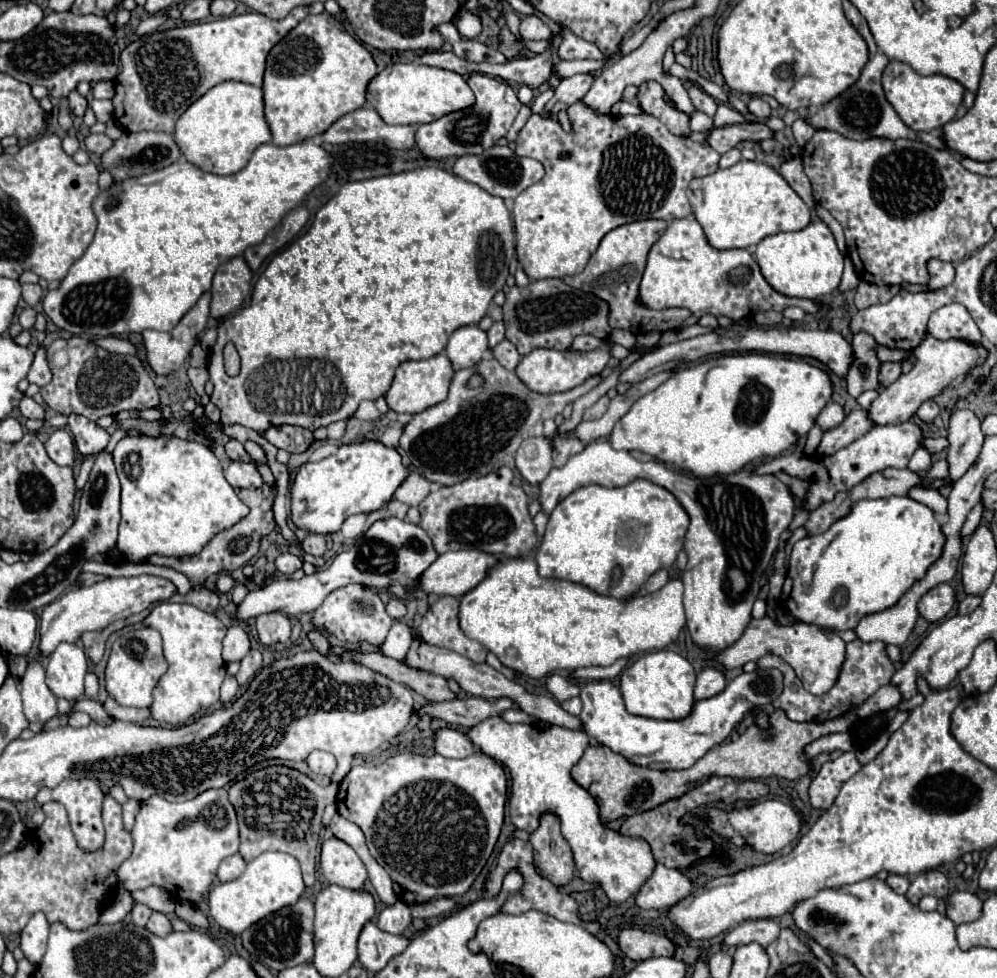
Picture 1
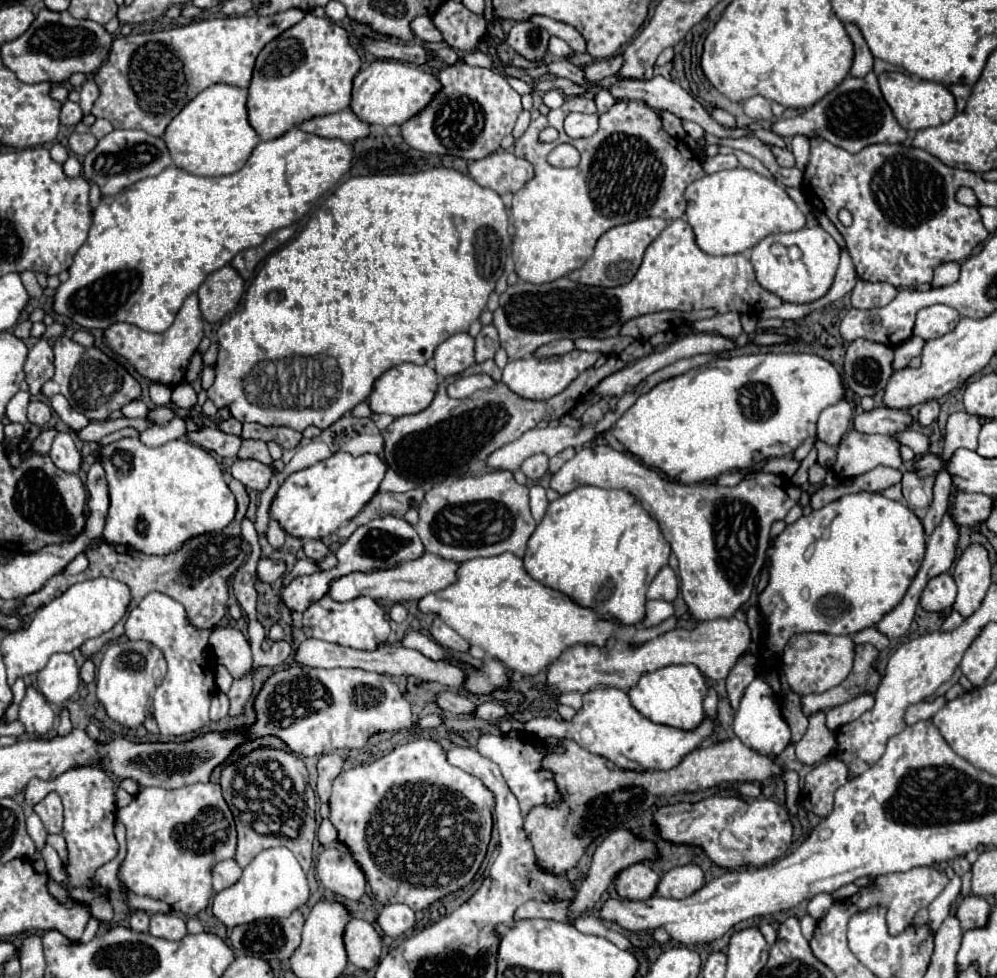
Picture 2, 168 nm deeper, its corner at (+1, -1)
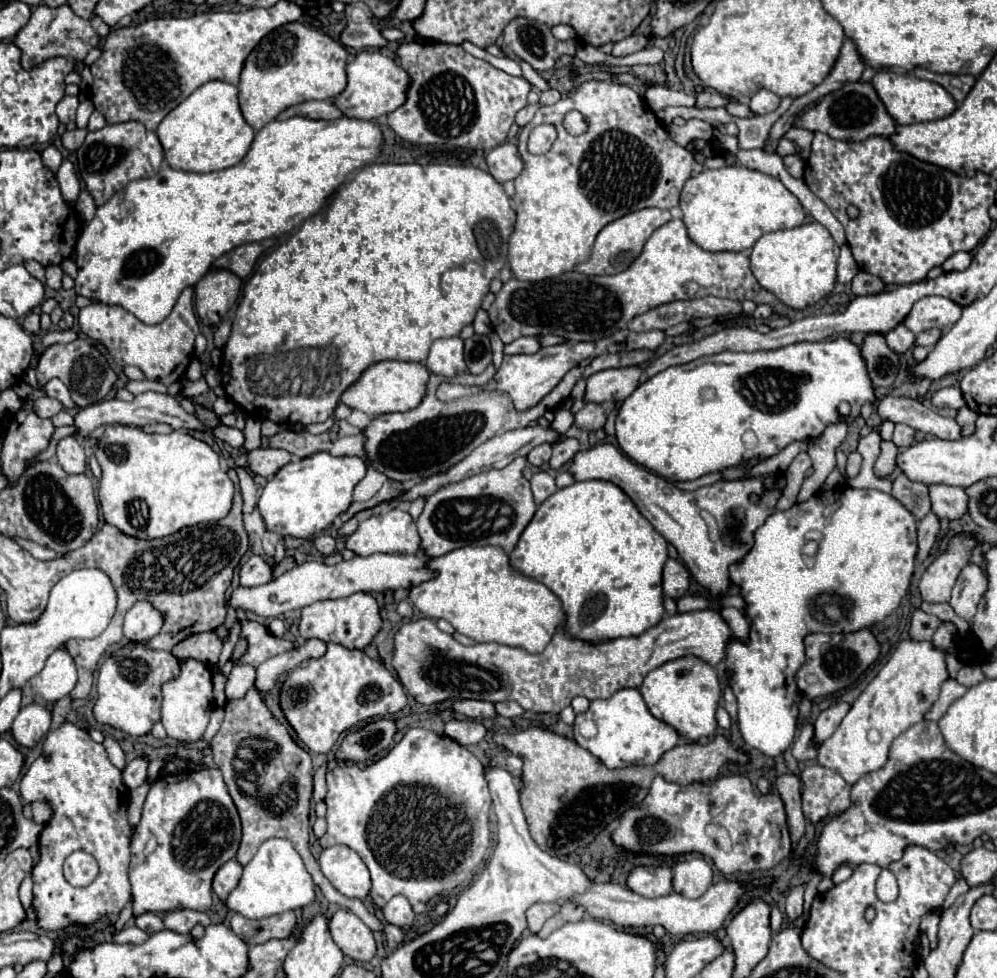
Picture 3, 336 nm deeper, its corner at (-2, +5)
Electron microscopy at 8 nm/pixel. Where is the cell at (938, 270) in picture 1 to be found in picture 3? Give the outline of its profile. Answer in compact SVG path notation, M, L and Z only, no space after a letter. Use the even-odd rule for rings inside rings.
M958 252L942 264L942 270L944 272L960 272L960 270L966 270L968 266L970 266L970 254L968 252Z

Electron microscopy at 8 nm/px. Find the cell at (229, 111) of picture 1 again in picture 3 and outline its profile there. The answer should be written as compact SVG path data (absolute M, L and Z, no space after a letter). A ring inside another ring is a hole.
M222 80L206 82L198 90L194 90L182 104L178 104L160 122L156 134L164 146L166 162L176 170L188 170L188 172L214 172L214 170L230 168L246 156L250 144L254 142L254 130L246 124L240 104L238 104L238 88L234 84L228 84Z

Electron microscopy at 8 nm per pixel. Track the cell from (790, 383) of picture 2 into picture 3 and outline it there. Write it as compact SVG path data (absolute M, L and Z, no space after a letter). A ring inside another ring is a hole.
M848 338L798 342L768 352L724 351L672 366L648 382L642 382L620 406L616 416L616 438L622 452L650 472L672 482L696 480L704 474L720 472L758 456L770 458L784 450L790 442L818 438L826 424L838 420L836 406L840 402L848 402L852 406L848 422L854 422L862 404L874 400L866 364L858 346L854 346ZM744 432L754 432L758 440L754 448L746 448L742 440Z

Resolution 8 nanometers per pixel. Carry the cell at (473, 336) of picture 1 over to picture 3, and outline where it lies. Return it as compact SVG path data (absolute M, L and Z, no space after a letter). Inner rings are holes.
M460 336L436 340L426 358L426 368L434 374L442 374L448 378L464 372L464 340Z

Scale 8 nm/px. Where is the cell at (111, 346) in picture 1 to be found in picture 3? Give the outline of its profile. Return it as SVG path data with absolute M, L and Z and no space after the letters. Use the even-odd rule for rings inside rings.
M54 330L54 332L48 332L46 336L42 336L40 344L38 344L38 350L42 348L48 348L52 344L68 344L68 342L74 342L80 334L74 332L74 330Z

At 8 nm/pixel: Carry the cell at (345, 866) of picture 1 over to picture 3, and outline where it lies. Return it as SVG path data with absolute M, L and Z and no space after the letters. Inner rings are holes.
M330 846L318 858L322 874L348 898L366 898L370 892L370 872L360 856L348 846Z

